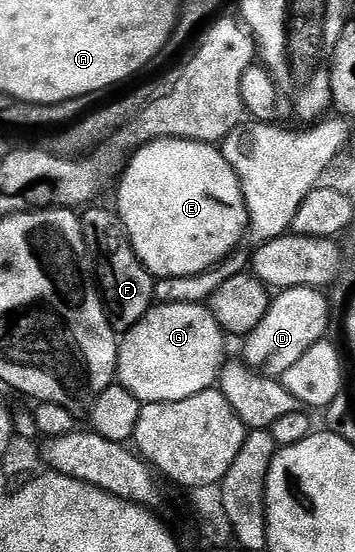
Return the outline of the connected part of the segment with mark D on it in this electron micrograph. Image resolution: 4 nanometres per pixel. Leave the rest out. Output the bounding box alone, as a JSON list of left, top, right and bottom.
[241,287,330,377]

